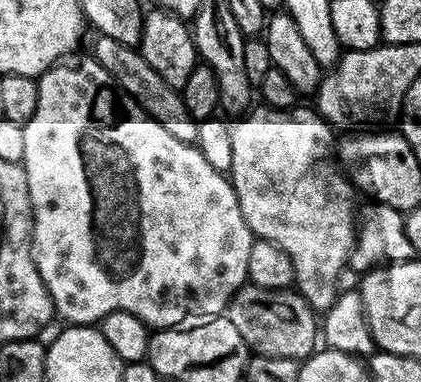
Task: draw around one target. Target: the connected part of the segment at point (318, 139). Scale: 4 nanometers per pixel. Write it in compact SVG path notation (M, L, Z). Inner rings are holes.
M264 105L261 111L253 110L231 124L230 149L234 153L234 161L230 178L242 217L253 236L274 241L278 249L286 249L290 261L294 261L295 290L313 309L323 313L336 301L340 291L339 270L349 266L352 247L356 243L357 192L347 174L342 173L341 164L334 154L333 128L315 110L307 111L300 106L293 106L287 111L273 111Z

